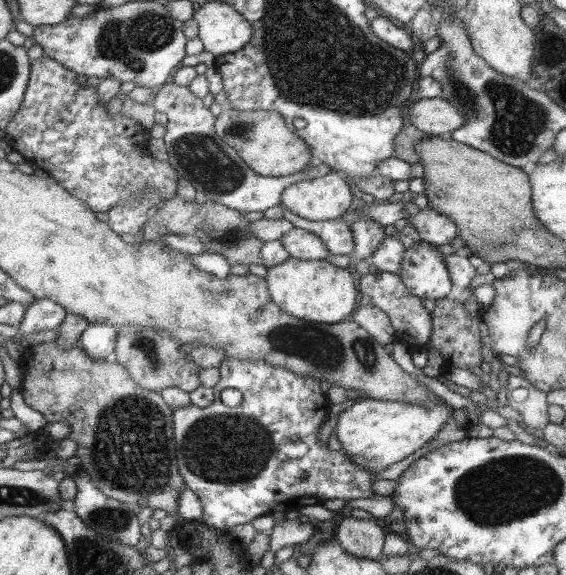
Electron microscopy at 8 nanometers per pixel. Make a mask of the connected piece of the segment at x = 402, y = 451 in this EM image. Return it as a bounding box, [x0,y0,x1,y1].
[334,399,454,472]

